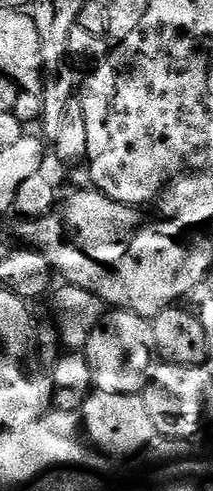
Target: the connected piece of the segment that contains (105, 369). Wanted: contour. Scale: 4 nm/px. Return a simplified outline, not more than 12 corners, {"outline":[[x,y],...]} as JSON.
{"outline":[[108,312],[85,350],[94,388],[142,394],[157,364],[148,318]]}

